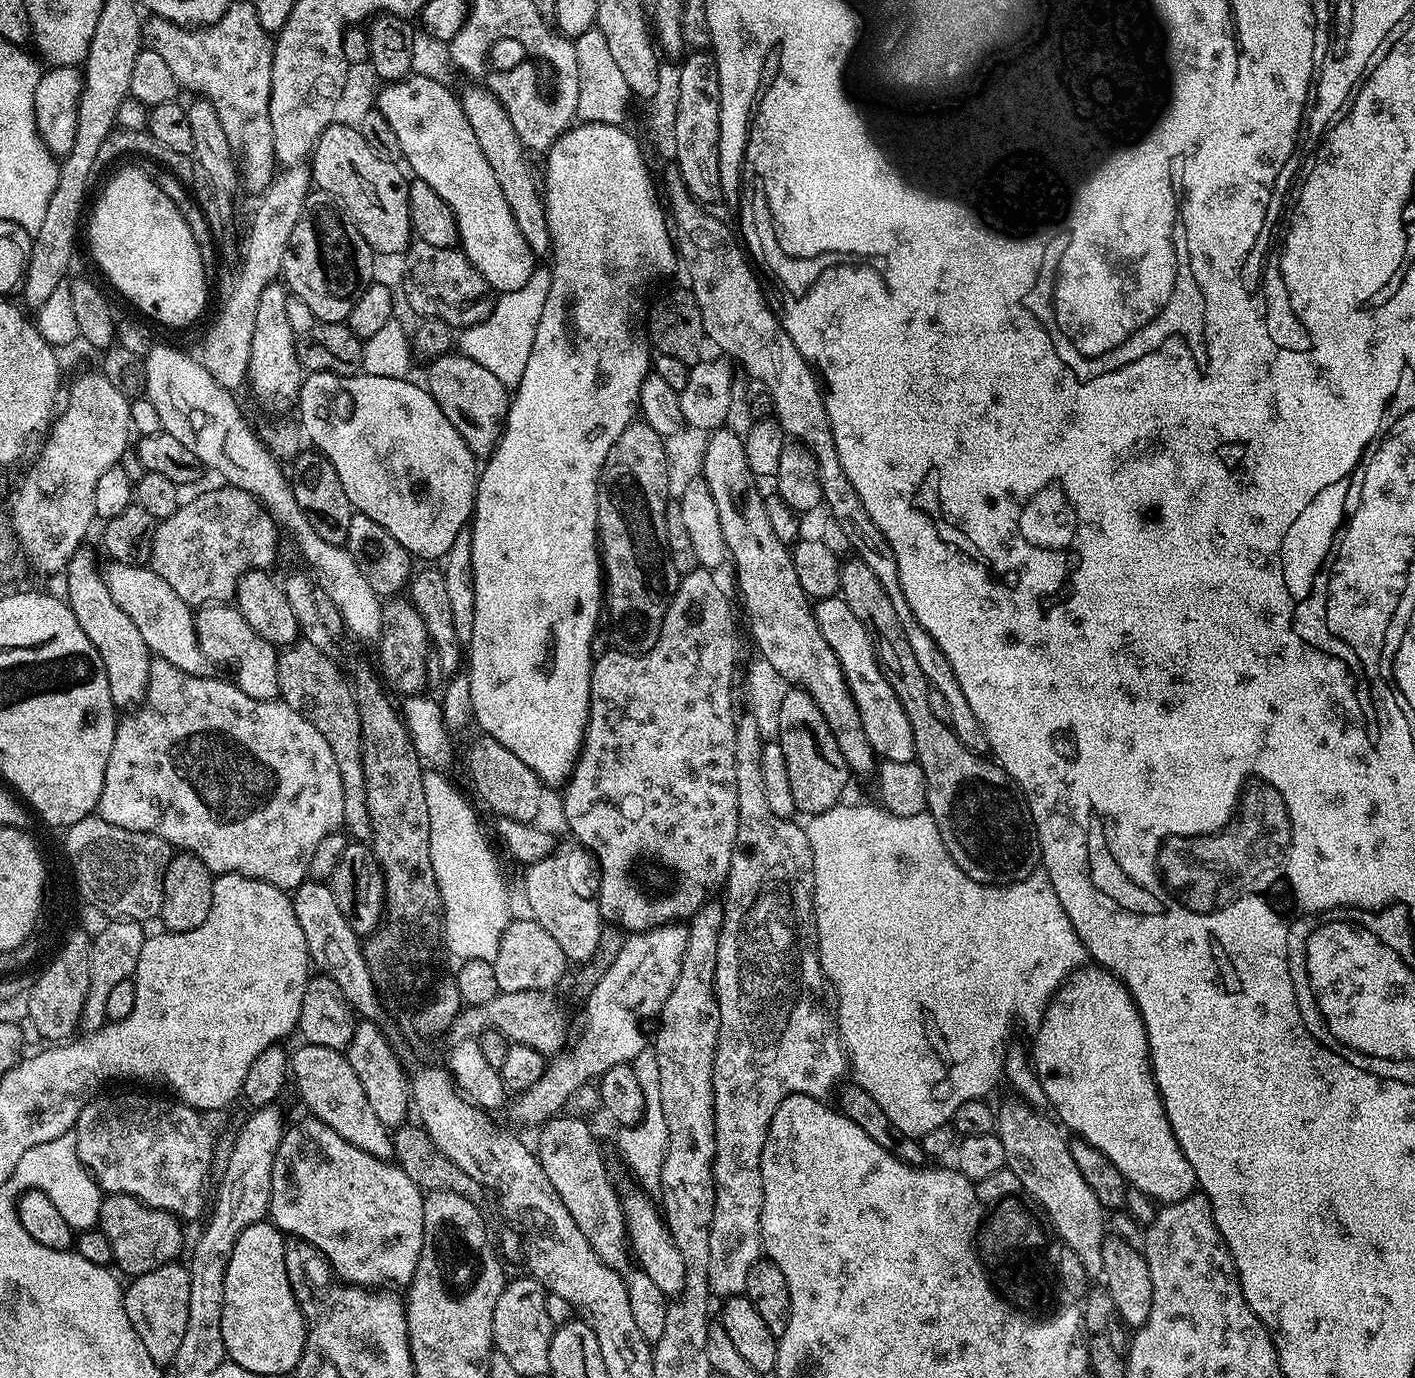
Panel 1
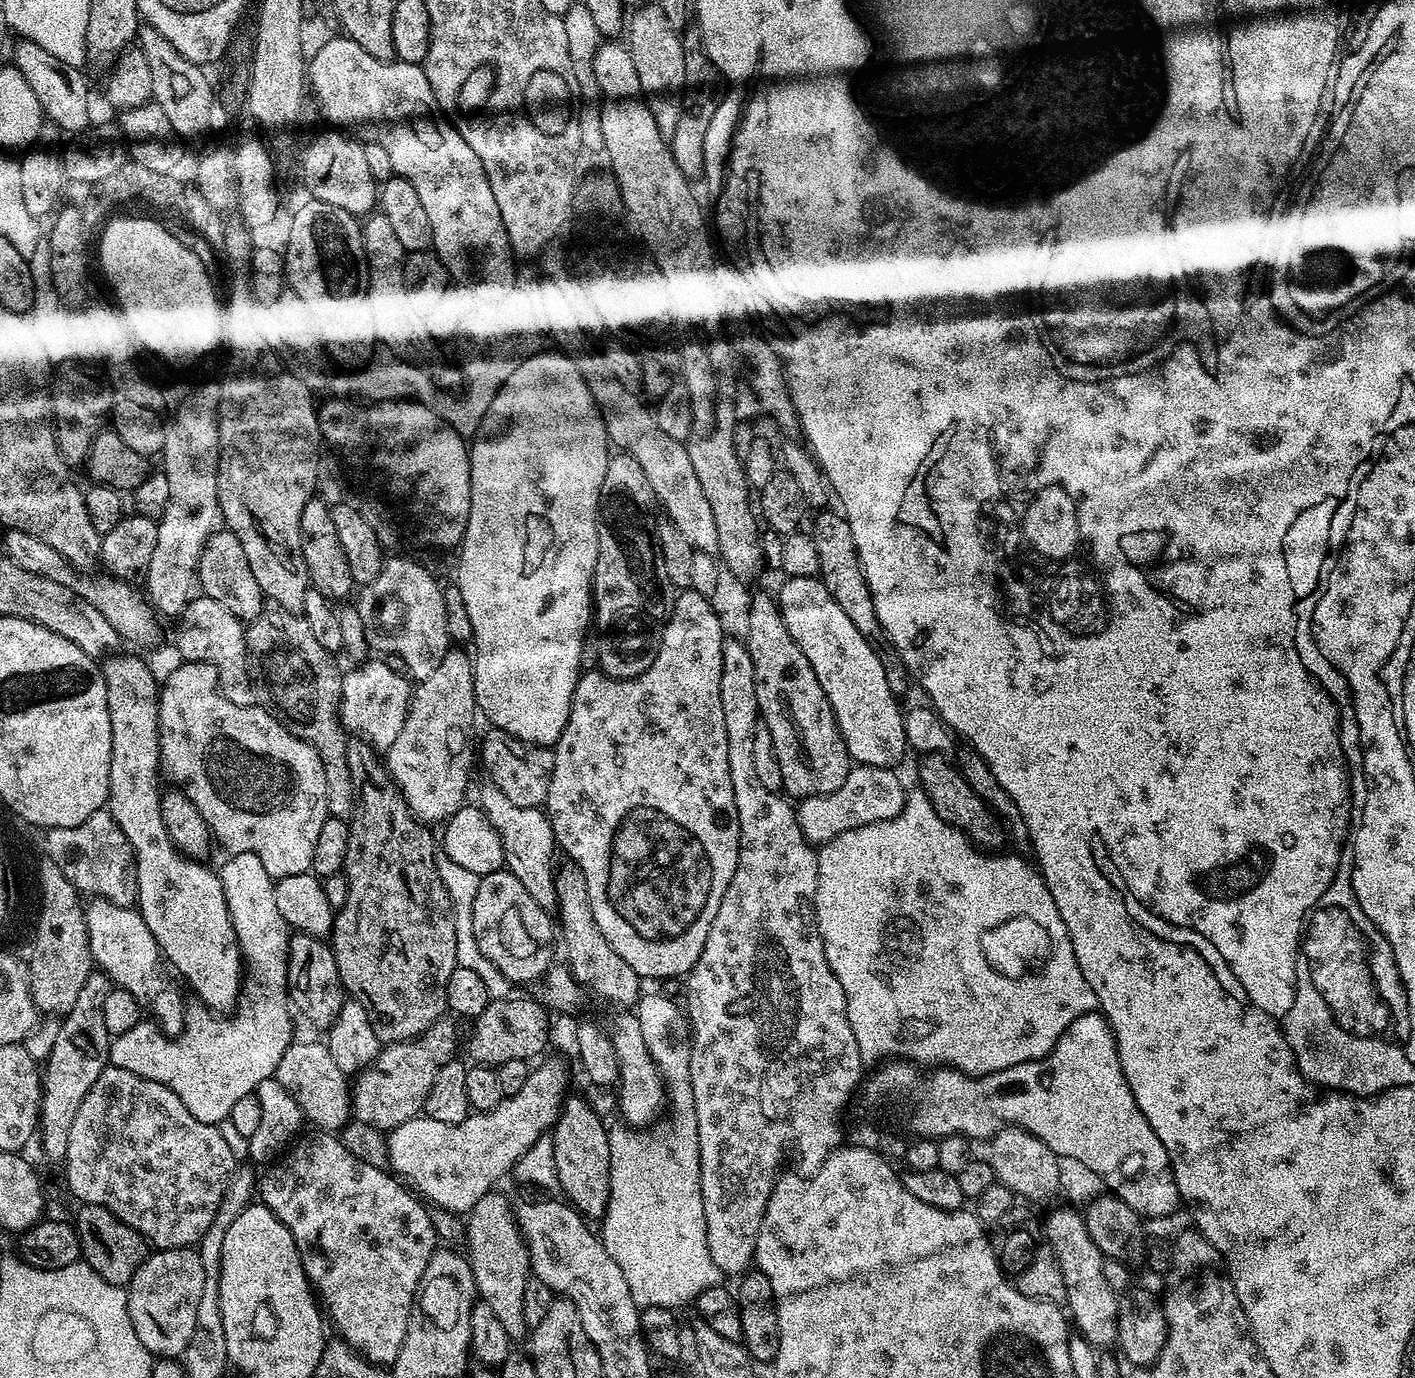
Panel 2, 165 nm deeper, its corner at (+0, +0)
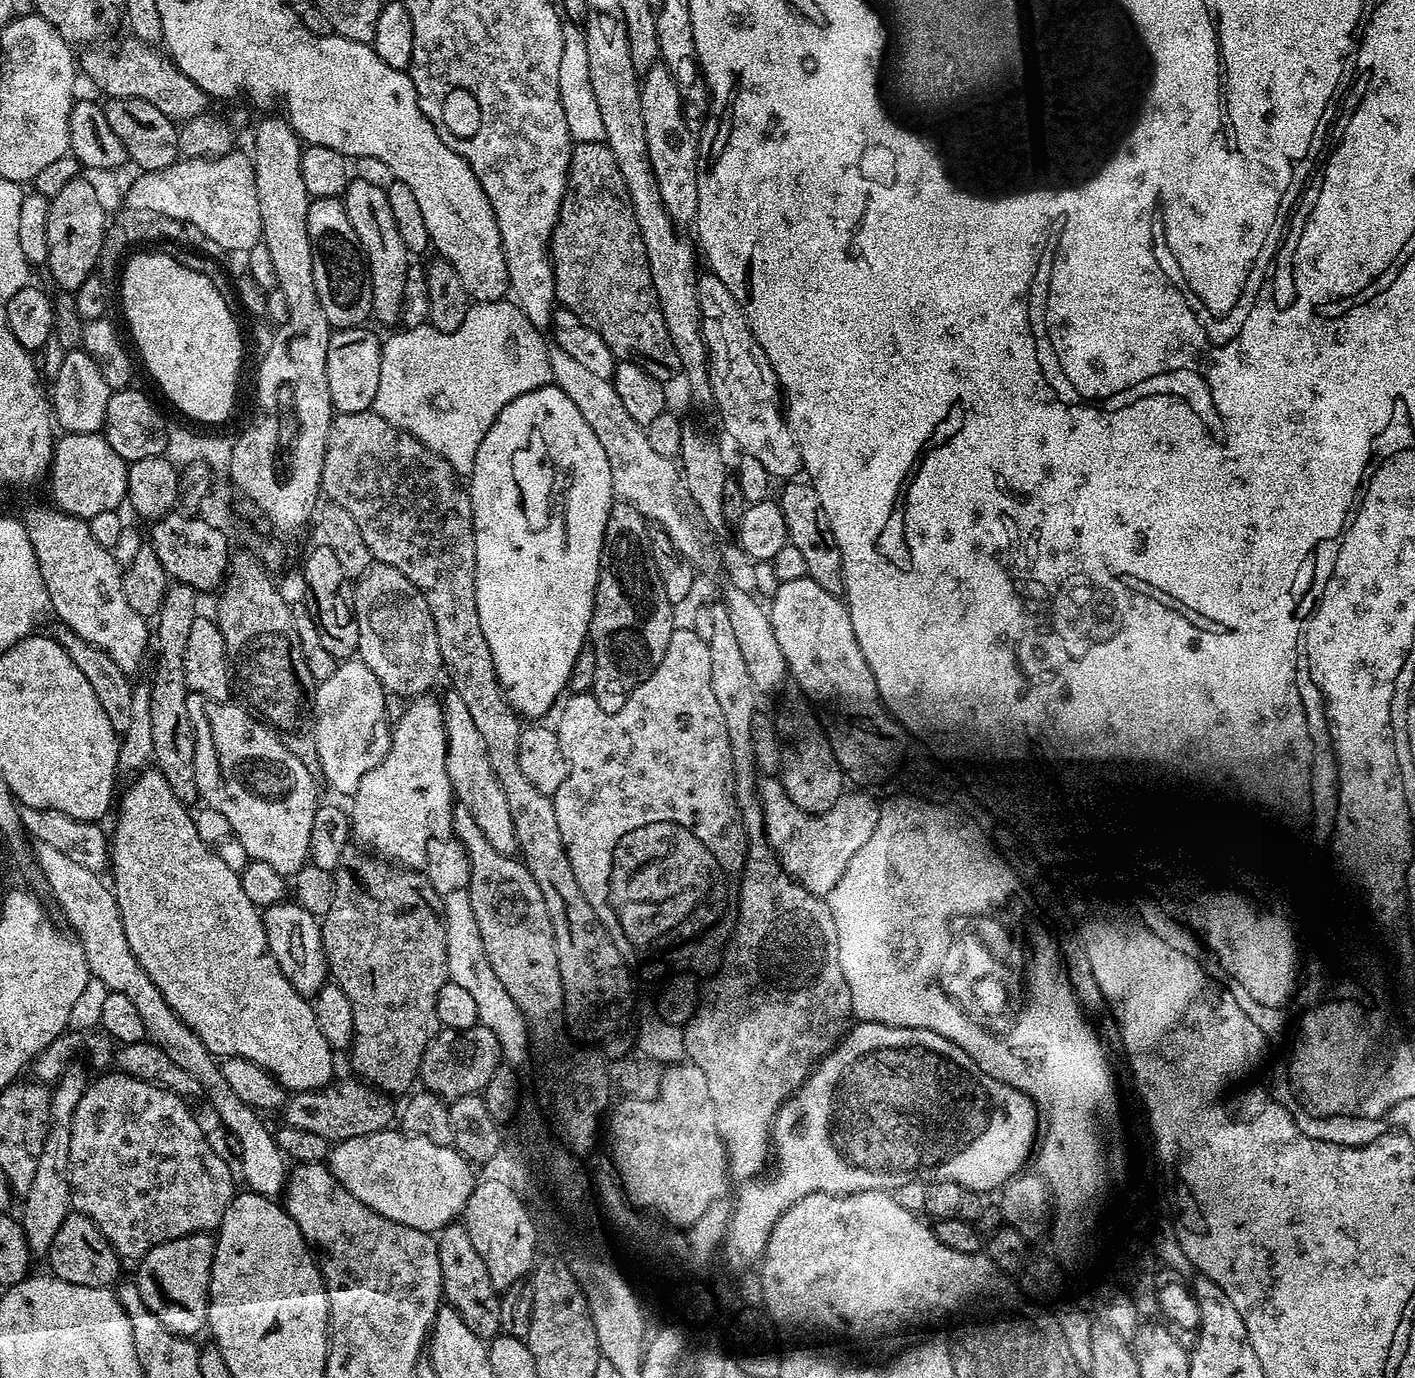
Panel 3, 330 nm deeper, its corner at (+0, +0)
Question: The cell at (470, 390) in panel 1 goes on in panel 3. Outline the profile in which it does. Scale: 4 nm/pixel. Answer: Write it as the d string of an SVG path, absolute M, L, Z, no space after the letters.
M352 178L348 181L342 199L346 218L350 218L354 234L358 234L358 242L364 251L364 261L368 263L372 287L372 316L380 324L399 325L402 290L406 286L410 253L402 242L402 234L398 234L398 226L394 226L394 213L390 211L387 191Z

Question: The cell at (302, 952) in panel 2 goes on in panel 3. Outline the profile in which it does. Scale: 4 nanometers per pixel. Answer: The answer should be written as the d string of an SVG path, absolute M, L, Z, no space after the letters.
M295 902L271 904L263 909L262 915L266 942L270 946L270 954L274 954L274 962L278 962L282 974L286 974L290 986L294 986L296 992L302 993L306 998L315 997L330 976L328 959L324 957L322 946L321 921L306 914L306 910L302 910L302 906Z

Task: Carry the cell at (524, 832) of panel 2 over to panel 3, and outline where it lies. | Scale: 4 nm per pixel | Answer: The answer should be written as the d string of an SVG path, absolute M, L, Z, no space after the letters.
M454 691L445 692L445 696L442 696L442 709L446 736L446 774L450 774L455 799L463 808L470 810L474 822L478 822L478 830L486 834L486 842L490 842L494 850L505 854L515 853L516 835L510 808L506 806L505 795L502 794L502 788L498 786L498 780L490 766L486 746L482 746L478 726L474 726L462 698L458 698L458 694Z

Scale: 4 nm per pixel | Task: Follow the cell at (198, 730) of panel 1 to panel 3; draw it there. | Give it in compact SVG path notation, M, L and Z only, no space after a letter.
M189 692L186 698L186 710L190 714L190 726L194 726L194 774L200 791L199 799L205 800L214 811L220 812L221 818L232 827L237 842L244 847L245 857L248 860L266 862L266 866L274 866L274 870L278 870L278 874L282 874L285 878L291 878L295 876L296 871L302 865L309 863L310 826L314 823L314 810L318 807L318 799L316 800L317 781L313 780L310 770L306 770L306 766L302 766L302 762L280 741L279 735L267 723L257 719L247 707L244 707L245 709L239 708L238 705L232 703L211 700L197 692Z

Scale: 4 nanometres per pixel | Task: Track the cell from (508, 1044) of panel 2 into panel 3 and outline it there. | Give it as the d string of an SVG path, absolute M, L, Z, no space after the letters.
M477 1022L474 1027L467 1028L466 1030L445 1028L437 1032L436 1037L426 1046L426 1050L422 1054L418 1080L419 1083L424 1083L421 1085L423 1085L427 1091L432 1092L445 1102L451 1102L463 1096L474 1096L483 1093L486 1082L490 1082L494 1070L501 1067L501 1064L500 1044L494 1038L492 1031L484 1027L483 1024Z

